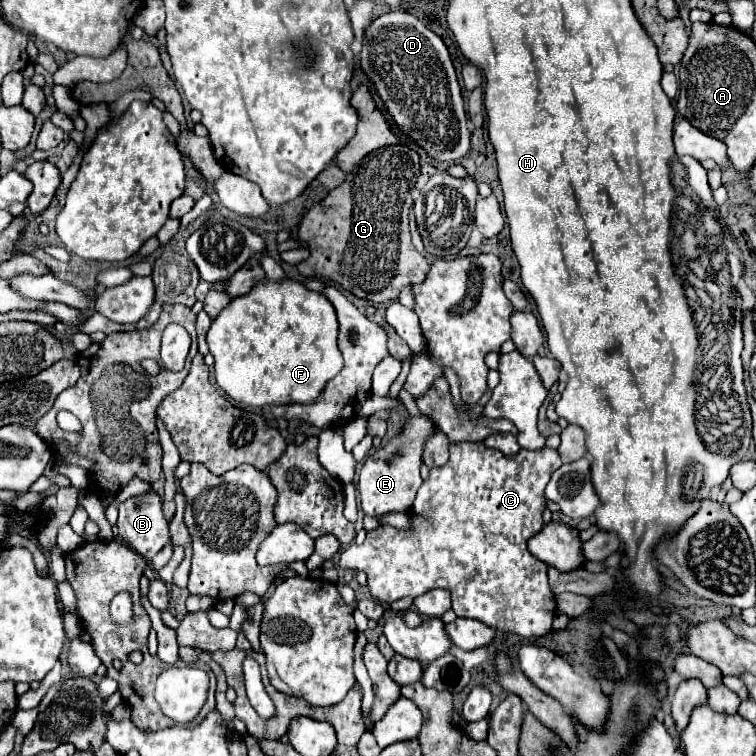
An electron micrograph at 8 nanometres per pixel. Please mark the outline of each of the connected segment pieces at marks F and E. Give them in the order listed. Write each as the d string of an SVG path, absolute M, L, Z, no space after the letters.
M263 280L251 290L251 294L233 298L211 322L207 344L215 358L215 380L219 388L235 402L253 408L263 408L267 404L315 402L325 384L343 368L343 358L337 348L335 308L321 292L311 292L295 280Z
M409 416L401 426L407 426L391 438L383 448L369 454L363 462L363 468L359 472L359 498L361 508L367 516L381 516L387 512L407 512L411 510L411 502L415 500L415 494L421 486L419 468L423 462L423 446L427 440L427 434L433 434L437 428L435 422L427 416Z

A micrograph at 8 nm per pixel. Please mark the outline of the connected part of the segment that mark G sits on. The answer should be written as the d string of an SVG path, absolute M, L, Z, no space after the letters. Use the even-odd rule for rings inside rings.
M395 144L395 146L385 146L385 148L379 148L379 150L373 150L371 154L367 154L367 156L347 174L347 178L345 178L345 182L343 182L341 186L333 188L319 204L315 204L315 206L313 206L311 210L307 210L307 214L303 216L301 226L299 226L299 238L309 244L309 252L311 252L311 254L309 254L307 260L303 260L303 262L297 264L299 274L301 274L301 276L309 276L309 278L313 278L313 274L315 274L315 278L331 280L331 282L335 282L335 284L341 284L341 286L343 286L345 290L349 290L353 296L363 298L363 300L369 300L369 302L393 302L393 300L397 300L397 296L399 296L399 292L401 292L403 286L423 282L425 276L427 276L427 272L429 272L429 262L425 260L425 256L421 256L421 254L413 248L413 244L411 244L411 234L409 234L409 218L407 218L407 216L409 216L409 210L411 210L411 188L413 188L413 184L415 184L417 174L419 174L419 154L417 154L417 150L413 150L413 148L411 148L411 152L403 152L403 150L401 150L401 144Z

